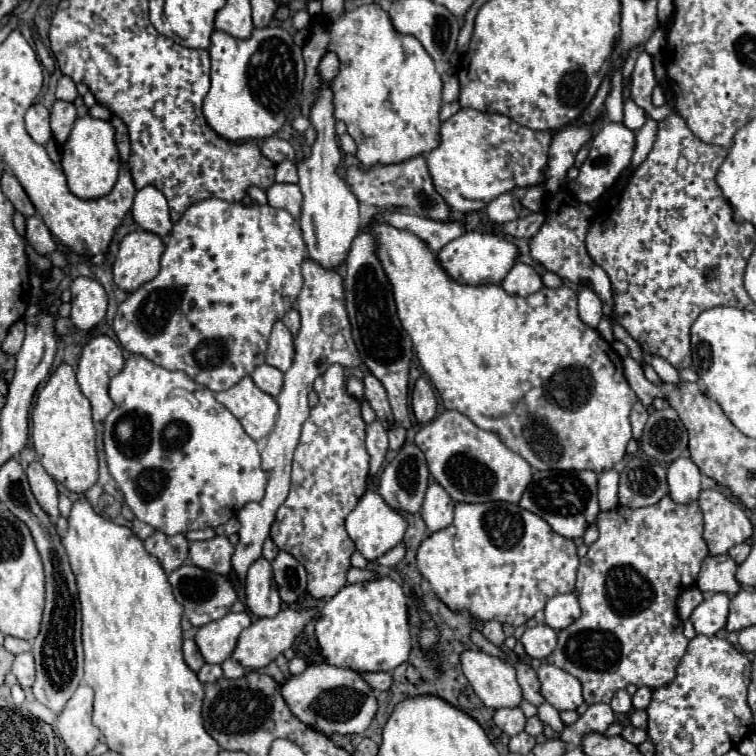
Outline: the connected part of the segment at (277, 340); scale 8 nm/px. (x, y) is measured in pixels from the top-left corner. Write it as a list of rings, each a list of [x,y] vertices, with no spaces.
[[[277,321],[273,325],[271,337],[269,337],[269,349],[265,355],[265,363],[281,369],[283,373],[291,367],[295,357],[295,345],[291,331],[283,325],[283,321]]]

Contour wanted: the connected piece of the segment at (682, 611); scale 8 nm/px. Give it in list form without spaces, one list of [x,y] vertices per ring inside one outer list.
[[[689,587],[689,589],[685,589],[685,593],[681,593],[679,603],[677,603],[679,617],[681,617],[683,621],[687,621],[689,615],[691,615],[691,611],[693,611],[701,601],[703,601],[703,593],[701,593],[697,587]]]

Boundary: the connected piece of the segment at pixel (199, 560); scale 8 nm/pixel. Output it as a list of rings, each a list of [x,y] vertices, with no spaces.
[[[219,535],[207,541],[195,541],[189,547],[191,563],[195,567],[201,567],[217,575],[231,573],[231,555],[233,555],[233,545],[229,543],[227,537],[219,537]]]

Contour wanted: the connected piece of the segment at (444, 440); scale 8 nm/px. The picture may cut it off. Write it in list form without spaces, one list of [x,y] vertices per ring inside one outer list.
[[[445,409],[431,423],[423,425],[415,435],[415,443],[425,453],[433,479],[457,503],[519,503],[533,477],[531,465],[521,455],[509,451],[495,433],[479,429],[459,411]]]

